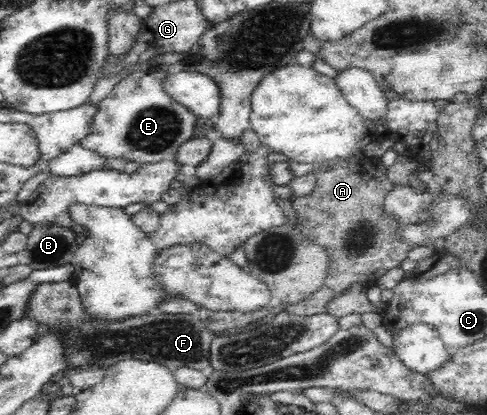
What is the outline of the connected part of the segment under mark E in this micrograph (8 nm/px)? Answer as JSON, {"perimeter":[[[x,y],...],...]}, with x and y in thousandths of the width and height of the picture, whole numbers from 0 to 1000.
{"perimeter":[[[312,161],[300,176],[273,171],[255,190],[248,190],[222,224],[222,234],[197,258],[199,265],[191,282],[185,323],[166,335],[162,345],[209,371],[214,383],[259,381],[283,398],[357,386],[370,349],[398,330],[398,301],[402,301],[407,280],[345,227],[341,212],[337,212],[337,190],[345,181],[345,171],[329,171]]]}

